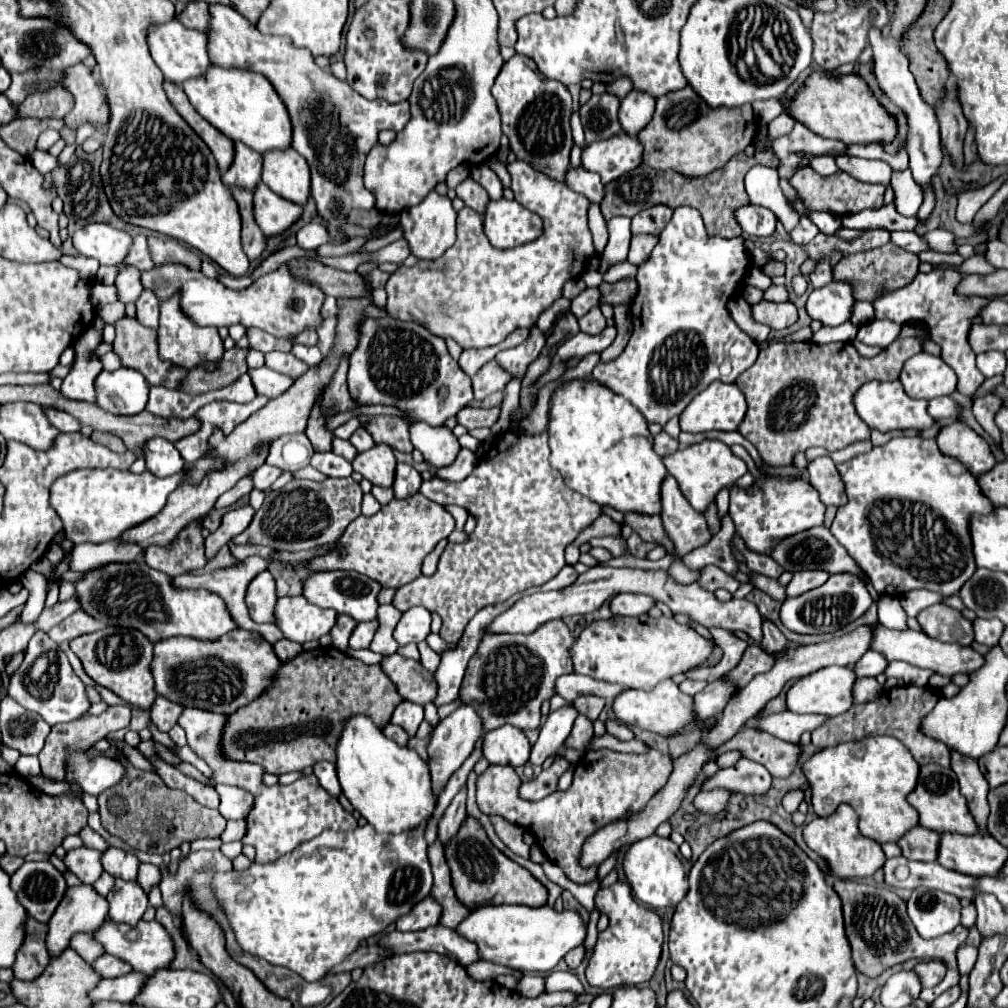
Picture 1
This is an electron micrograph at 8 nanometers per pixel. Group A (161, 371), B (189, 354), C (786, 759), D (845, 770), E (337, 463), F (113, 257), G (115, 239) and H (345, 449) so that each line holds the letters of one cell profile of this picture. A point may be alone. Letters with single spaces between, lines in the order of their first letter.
A
B
C
D
E
F G
H

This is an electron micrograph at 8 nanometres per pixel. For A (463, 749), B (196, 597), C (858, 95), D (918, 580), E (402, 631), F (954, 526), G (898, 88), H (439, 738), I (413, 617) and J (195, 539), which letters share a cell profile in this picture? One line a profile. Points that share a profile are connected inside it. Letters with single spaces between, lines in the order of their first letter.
A H
B
C
D F
E I
G
J

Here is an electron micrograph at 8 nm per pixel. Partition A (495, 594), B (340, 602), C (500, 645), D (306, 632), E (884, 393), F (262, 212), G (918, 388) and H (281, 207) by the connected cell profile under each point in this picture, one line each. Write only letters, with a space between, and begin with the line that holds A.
A
B
C
D
E
F H
G

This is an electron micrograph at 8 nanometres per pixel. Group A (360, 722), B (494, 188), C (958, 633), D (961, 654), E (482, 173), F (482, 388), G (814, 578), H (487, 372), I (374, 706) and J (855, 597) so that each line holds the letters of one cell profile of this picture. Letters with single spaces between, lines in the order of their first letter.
A
B E
C
D
F H
G
I
J

